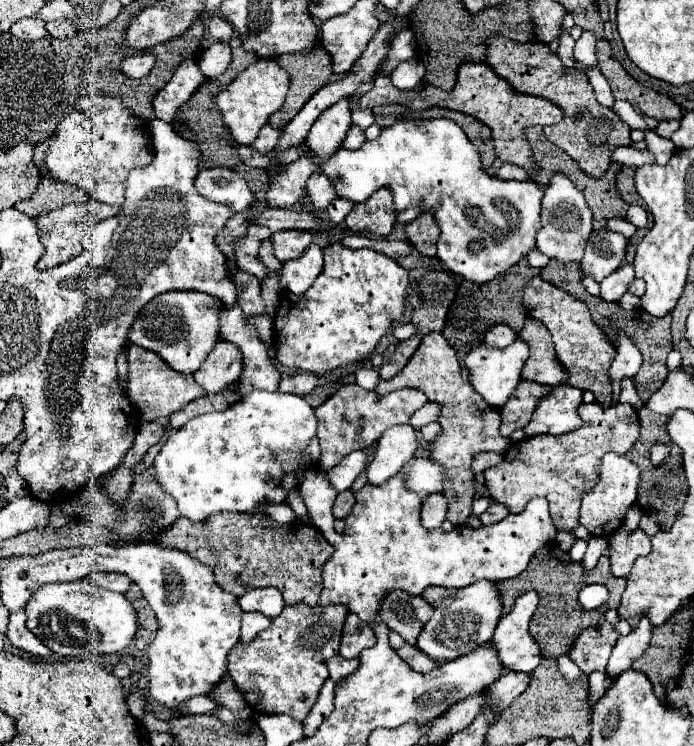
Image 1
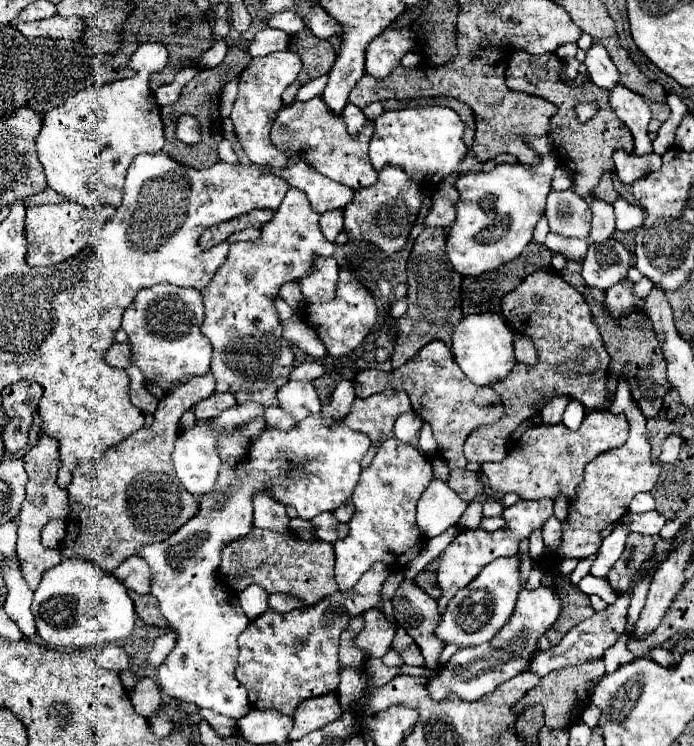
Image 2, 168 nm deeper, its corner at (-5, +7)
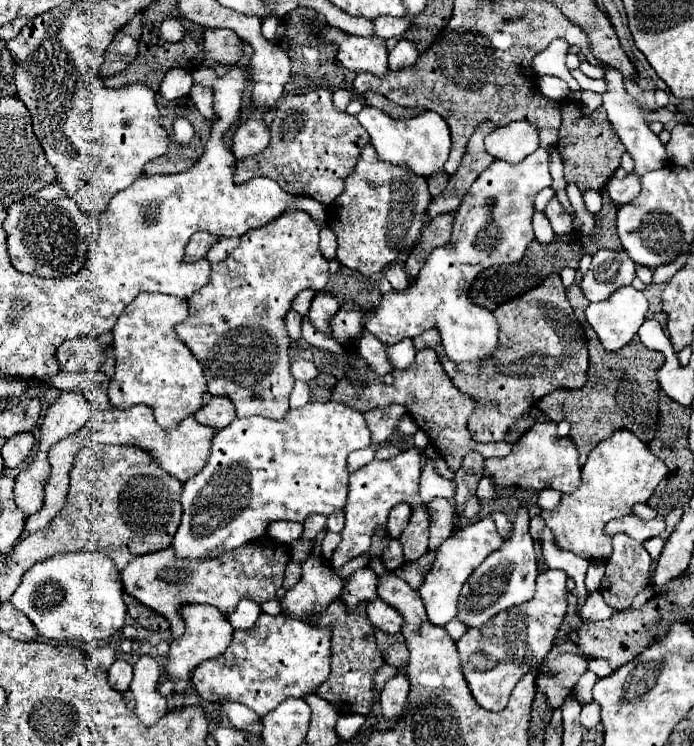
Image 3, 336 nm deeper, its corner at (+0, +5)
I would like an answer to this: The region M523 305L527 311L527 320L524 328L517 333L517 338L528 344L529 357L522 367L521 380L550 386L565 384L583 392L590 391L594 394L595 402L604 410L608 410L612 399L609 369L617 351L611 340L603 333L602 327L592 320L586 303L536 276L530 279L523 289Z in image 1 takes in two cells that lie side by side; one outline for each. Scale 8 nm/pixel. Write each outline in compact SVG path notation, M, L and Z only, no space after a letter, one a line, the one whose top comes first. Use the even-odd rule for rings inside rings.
M536 276L523 289L523 305L527 318L540 321L551 335L557 362L567 371L565 385L590 391L595 402L604 410L611 404L611 379L609 369L617 351L614 344L603 333L602 327L592 320L586 303L572 297L570 293Z
M527 318L524 328L517 333L517 338L529 347L529 357L522 367L521 380L550 386L565 384L567 371L557 362L551 335L543 323Z

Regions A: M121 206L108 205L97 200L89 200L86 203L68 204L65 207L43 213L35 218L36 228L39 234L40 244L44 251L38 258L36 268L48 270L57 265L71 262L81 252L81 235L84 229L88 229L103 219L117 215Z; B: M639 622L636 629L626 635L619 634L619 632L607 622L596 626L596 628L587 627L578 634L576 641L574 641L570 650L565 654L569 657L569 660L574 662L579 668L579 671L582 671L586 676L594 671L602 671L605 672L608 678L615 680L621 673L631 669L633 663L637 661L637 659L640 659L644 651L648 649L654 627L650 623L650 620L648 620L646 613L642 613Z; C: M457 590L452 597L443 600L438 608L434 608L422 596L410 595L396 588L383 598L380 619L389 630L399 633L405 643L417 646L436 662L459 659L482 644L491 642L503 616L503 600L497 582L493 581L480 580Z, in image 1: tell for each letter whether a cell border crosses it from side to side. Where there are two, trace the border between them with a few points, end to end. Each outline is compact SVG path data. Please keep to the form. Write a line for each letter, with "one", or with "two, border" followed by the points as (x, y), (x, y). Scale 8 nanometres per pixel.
A: one
B: two, border (619, 634), (611, 648), (605, 671)
C: two, border (435, 608), (419, 632), (416, 641), (417, 645)

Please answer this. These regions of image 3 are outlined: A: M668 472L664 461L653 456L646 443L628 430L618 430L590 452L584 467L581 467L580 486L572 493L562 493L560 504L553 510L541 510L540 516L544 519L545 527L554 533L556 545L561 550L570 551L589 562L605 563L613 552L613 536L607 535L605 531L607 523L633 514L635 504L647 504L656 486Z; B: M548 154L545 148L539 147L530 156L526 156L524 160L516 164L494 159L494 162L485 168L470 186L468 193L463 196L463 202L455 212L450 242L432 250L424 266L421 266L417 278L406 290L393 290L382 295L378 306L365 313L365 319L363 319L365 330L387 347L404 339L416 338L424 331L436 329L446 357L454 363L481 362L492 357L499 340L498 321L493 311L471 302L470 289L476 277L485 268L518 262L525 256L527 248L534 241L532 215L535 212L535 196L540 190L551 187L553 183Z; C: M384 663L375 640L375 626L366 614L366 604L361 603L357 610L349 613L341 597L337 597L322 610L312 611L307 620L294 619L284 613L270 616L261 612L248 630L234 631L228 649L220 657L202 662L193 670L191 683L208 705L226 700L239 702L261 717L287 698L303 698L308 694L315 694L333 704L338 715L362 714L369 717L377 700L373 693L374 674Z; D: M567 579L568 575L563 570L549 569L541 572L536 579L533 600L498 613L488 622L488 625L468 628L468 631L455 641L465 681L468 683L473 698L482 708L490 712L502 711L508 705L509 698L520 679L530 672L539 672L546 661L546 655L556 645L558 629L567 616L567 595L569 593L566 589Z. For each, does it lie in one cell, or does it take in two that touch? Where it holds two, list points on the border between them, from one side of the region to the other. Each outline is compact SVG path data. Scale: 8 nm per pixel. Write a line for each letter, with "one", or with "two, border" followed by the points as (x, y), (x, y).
A: one
B: one
C: two, border (306, 620), (317, 627), (327, 626), (331, 630), (329, 673), (319, 684), (315, 693)
D: one

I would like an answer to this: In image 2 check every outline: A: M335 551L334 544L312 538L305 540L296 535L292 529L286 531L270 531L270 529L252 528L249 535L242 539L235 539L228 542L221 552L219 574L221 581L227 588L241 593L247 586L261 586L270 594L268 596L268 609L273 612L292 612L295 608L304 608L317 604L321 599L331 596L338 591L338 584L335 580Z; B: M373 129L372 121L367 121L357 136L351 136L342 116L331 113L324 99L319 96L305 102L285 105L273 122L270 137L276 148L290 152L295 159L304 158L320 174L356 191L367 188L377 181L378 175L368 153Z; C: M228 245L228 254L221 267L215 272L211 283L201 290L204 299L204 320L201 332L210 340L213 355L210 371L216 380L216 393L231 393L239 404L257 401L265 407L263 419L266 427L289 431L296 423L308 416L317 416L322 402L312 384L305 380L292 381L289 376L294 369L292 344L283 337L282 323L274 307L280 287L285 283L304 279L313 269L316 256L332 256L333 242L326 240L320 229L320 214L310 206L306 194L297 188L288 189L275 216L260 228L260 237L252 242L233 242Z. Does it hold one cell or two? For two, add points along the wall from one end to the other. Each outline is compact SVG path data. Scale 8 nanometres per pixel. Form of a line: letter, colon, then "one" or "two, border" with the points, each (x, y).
A: two, border (270, 595), (273, 592), (287, 593), (295, 596), (304, 606)
B: one
C: two, border (290, 379), (275, 392), (275, 402), (278, 407), (291, 416), (295, 423)

